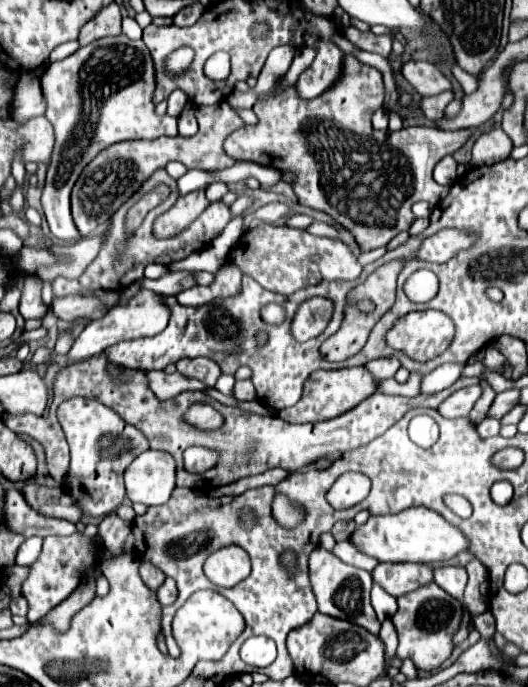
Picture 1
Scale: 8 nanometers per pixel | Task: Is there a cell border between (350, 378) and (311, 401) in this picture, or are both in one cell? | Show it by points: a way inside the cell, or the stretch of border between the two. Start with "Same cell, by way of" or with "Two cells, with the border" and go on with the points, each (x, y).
Same cell, by way of (334, 390)

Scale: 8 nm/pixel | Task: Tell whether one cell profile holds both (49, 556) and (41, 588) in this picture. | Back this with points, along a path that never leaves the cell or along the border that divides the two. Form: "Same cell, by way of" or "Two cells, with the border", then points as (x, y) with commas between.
Same cell, by way of (40, 571)

